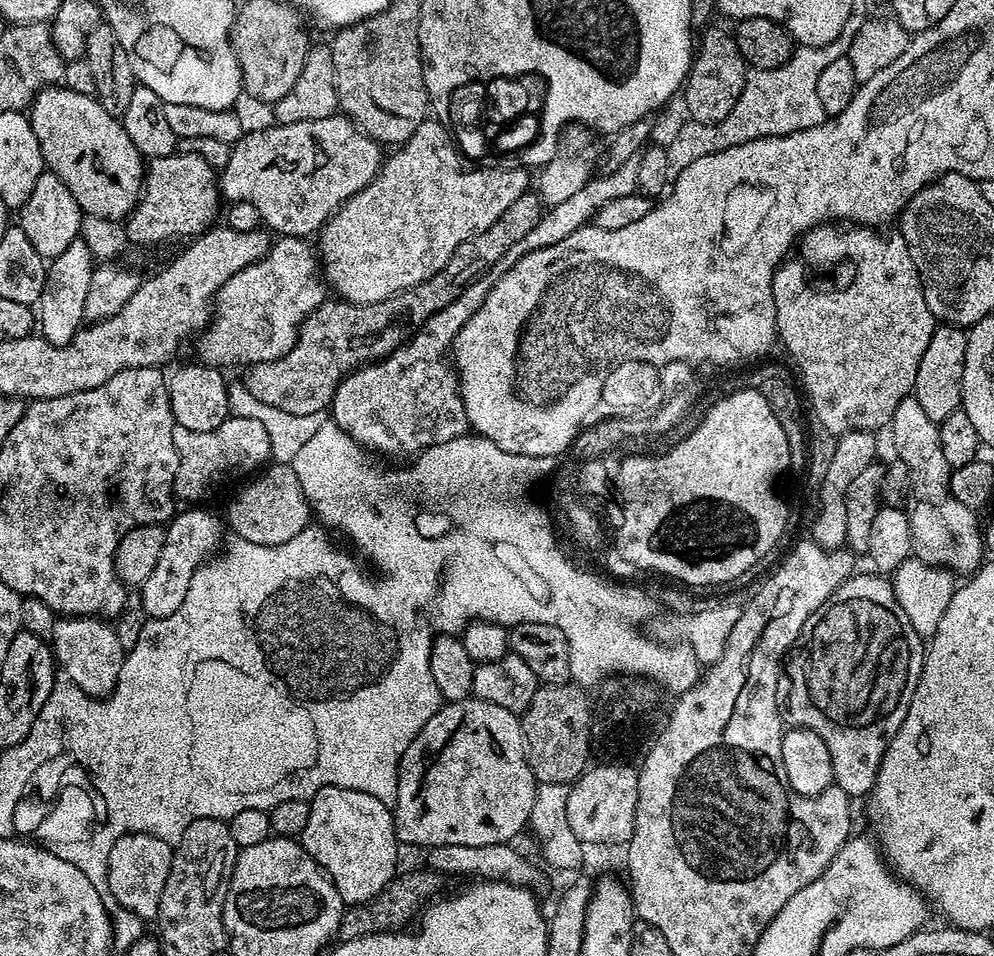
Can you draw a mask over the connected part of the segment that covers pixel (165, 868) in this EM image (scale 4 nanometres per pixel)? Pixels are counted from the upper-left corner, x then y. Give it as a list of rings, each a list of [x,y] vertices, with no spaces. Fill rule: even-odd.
[[[128,832],[108,850],[107,890],[112,891],[113,898],[126,911],[155,921],[160,914],[160,899],[170,874],[173,851],[173,845],[162,842],[162,838],[145,832]]]

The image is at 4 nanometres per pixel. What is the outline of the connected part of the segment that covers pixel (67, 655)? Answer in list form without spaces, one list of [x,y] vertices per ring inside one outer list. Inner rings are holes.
[[[94,616],[57,619],[50,637],[50,646],[59,671],[77,684],[87,696],[103,698],[112,695],[126,651],[119,645],[118,634],[111,623]]]

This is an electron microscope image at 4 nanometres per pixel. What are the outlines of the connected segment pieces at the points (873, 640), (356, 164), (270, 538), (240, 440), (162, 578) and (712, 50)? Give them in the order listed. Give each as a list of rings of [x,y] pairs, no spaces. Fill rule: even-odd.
[[[853,574],[847,580],[843,580],[838,586],[838,590],[834,590],[834,594],[830,594],[826,598],[826,602],[822,602],[822,606],[818,606],[818,610],[814,610],[814,614],[810,614],[806,626],[800,631],[799,638],[796,639],[796,647],[792,649],[786,660],[787,715],[788,712],[792,715],[791,723],[793,725],[801,728],[812,728],[814,734],[818,734],[818,738],[822,738],[822,742],[826,742],[826,750],[830,750],[830,758],[832,759],[832,779],[835,787],[841,788],[849,798],[867,797],[875,786],[876,775],[880,769],[884,751],[888,749],[888,743],[894,738],[894,734],[900,729],[908,713],[912,695],[918,686],[920,675],[924,669],[924,654],[926,651],[925,641],[918,634],[918,630],[914,630],[910,618],[902,610],[900,599],[896,596],[895,590],[892,589],[891,579],[880,574],[871,575],[859,576],[859,574]]]
[[[343,114],[296,122],[277,123],[276,128],[256,128],[245,131],[232,145],[230,162],[219,173],[220,195],[225,201],[241,200],[249,204],[277,237],[298,236],[308,238],[319,233],[338,209],[358,190],[368,185],[382,163],[381,145],[366,132],[360,131],[353,120]]]
[[[271,463],[264,471],[266,471],[262,476],[261,474],[255,475],[252,479],[249,479],[246,486],[242,487],[232,498],[228,506],[228,522],[231,528],[234,530],[233,535],[239,539],[248,541],[254,545],[281,545],[282,542],[288,542],[290,538],[294,538],[298,533],[303,532],[305,528],[309,527],[311,523],[310,515],[312,515],[312,509],[308,505],[308,501],[302,494],[301,483],[298,482],[296,473],[294,472],[292,466],[289,463]]]
[[[236,414],[229,415],[226,422],[210,431],[189,430],[186,426],[176,424],[173,439],[179,466],[173,495],[179,501],[186,501],[186,504],[200,504],[228,482],[257,471],[256,468],[262,463],[265,465],[271,457],[268,429],[267,423],[255,420],[252,416]]]
[[[192,506],[189,512],[177,511],[172,519],[167,521],[164,533],[166,542],[162,542],[162,554],[158,557],[158,566],[146,582],[139,585],[142,606],[148,618],[161,620],[178,606],[182,606],[182,598],[186,598],[186,590],[190,590],[190,578],[194,578],[194,570],[198,570],[205,560],[209,559],[212,547],[216,544],[216,520],[203,507]]]
[[[708,28],[704,37],[699,37],[698,47],[694,52],[692,68],[682,85],[684,104],[693,121],[698,124],[717,124],[722,122],[734,110],[748,80],[750,69],[738,50],[738,42],[731,31],[724,28]]]

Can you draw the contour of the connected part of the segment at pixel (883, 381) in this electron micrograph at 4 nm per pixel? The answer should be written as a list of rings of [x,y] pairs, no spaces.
[[[821,226],[818,228],[812,228],[811,231],[807,232],[807,234],[799,241],[798,251],[795,253],[795,256],[797,255],[796,260],[792,260],[793,258],[785,259],[784,263],[776,269],[776,274],[772,279],[772,293],[774,294],[774,302],[776,303],[776,330],[778,333],[779,343],[781,345],[784,343],[785,350],[792,355],[793,362],[800,367],[801,377],[799,376],[799,379],[802,381],[802,388],[806,393],[807,403],[810,405],[810,408],[810,403],[812,403],[812,408],[816,411],[813,412],[814,418],[818,422],[822,422],[822,426],[826,426],[826,430],[830,430],[832,435],[837,438],[843,436],[845,432],[854,432],[857,430],[877,430],[876,428],[882,427],[883,424],[884,427],[891,425],[892,415],[897,409],[898,404],[902,402],[903,399],[907,398],[907,396],[913,395],[916,386],[916,379],[918,378],[918,366],[922,362],[922,354],[926,354],[926,346],[930,346],[930,338],[938,326],[938,321],[936,317],[932,315],[930,306],[926,306],[926,298],[924,297],[924,291],[922,290],[920,275],[914,266],[914,262],[910,258],[910,250],[908,249],[908,245],[904,243],[904,237],[899,234],[893,234],[893,236],[879,236],[876,232],[879,231],[872,226]]]

